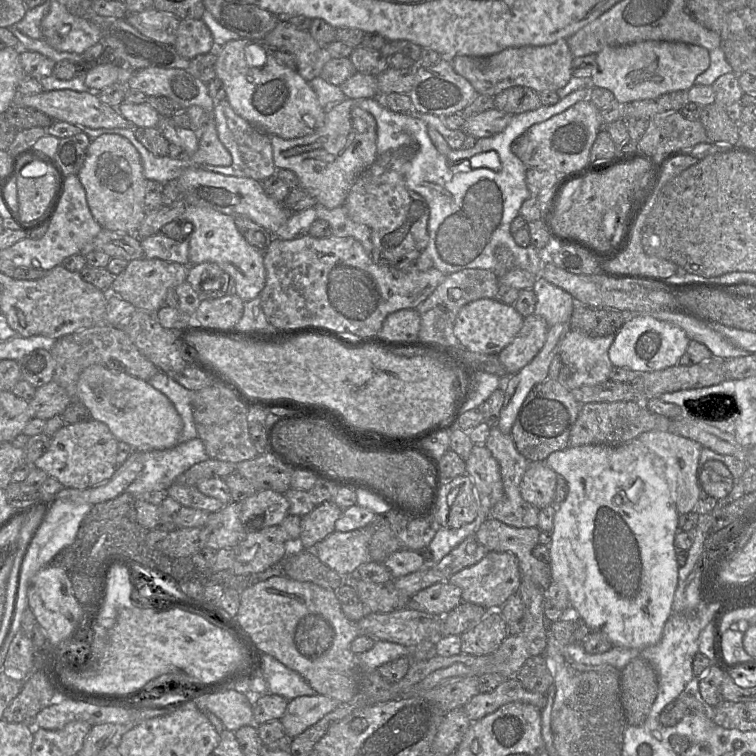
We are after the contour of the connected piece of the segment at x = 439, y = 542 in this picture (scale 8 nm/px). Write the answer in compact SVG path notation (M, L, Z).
M478 516L475 521L457 529L439 527L428 546L431 552L431 559L426 561L426 565L436 565L464 539L470 535L475 535L481 522Z

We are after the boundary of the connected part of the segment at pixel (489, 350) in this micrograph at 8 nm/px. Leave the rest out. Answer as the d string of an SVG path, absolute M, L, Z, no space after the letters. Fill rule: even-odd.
M482 298L464 305L458 312L453 332L464 349L480 354L498 355L523 326L524 317L513 305L495 298Z

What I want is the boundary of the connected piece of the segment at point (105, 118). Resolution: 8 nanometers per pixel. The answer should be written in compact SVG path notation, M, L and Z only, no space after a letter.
M64 89L43 91L34 95L18 95L17 93L14 104L40 110L53 118L54 121L68 122L79 127L92 129L133 127L116 108L112 108L101 102L98 95L91 92L78 92Z

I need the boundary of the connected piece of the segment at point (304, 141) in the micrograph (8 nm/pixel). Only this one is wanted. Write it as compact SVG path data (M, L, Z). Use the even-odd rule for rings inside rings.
M347 98L326 109L324 124L315 133L288 140L275 135L270 138L275 167L293 171L299 186L328 209L344 204L356 180L378 156L374 117Z

